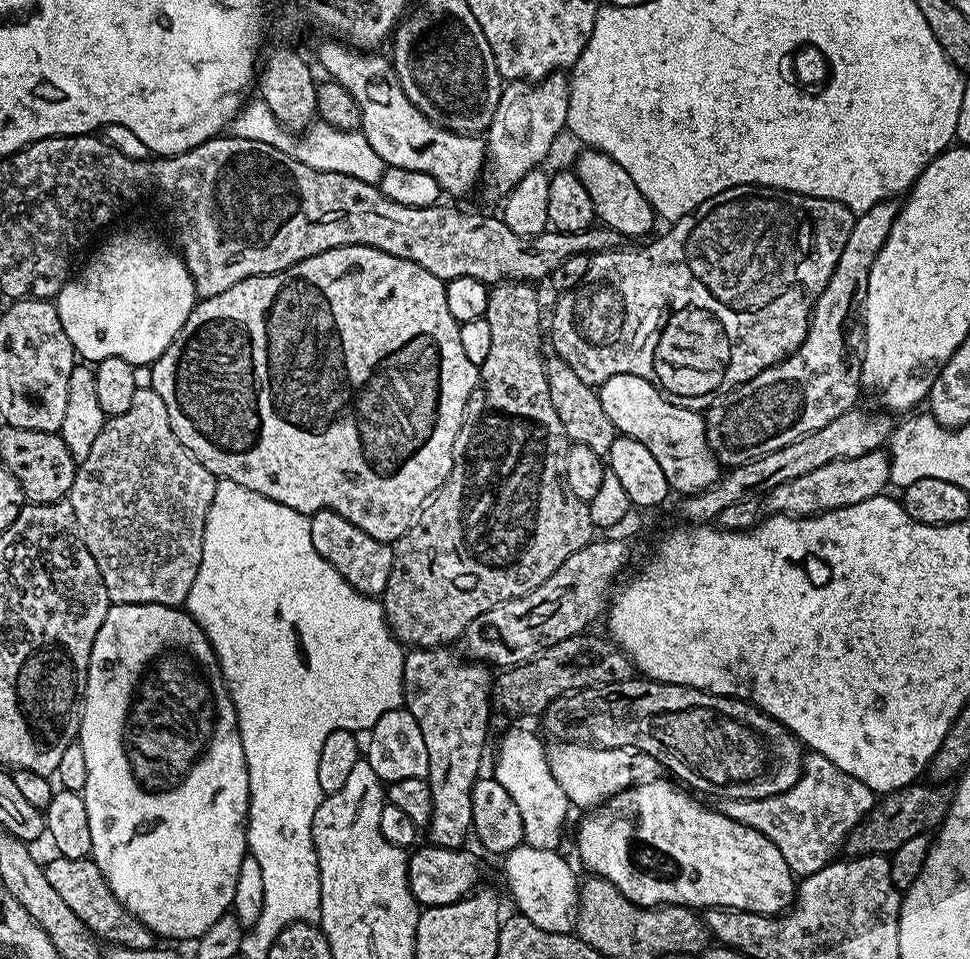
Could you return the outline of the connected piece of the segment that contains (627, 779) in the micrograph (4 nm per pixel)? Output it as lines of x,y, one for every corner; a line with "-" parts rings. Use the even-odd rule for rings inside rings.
564,741
553,743
548,749
548,765
554,780
558,783
560,792
566,794
569,803
573,807
592,810
599,807
610,797
616,796
636,784
645,784
648,780
657,779
661,771
660,763
653,756
638,750
634,746
622,746
621,748
602,748
596,745
566,743

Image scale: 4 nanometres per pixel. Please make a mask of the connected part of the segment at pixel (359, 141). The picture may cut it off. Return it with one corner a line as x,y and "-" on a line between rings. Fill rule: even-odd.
256,98
254,102
245,103
239,114
230,125
231,135
238,138
246,138
254,142
266,142
283,152
291,152
297,160
301,160
306,166
323,172
334,174
350,174
354,178
364,180
367,184
376,184
384,175
386,165
378,154
374,154
374,146
366,142
363,132
343,132
334,126
323,122
313,123
307,132
297,138
287,128
283,128
274,118
270,106
263,100

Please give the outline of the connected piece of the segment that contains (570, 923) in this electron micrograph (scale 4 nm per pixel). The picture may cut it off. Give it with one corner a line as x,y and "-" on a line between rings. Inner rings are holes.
519,844
503,857
504,876
508,879
508,892
516,903
515,911
530,918
538,930
571,933
580,909
580,884
568,860
555,848
531,848

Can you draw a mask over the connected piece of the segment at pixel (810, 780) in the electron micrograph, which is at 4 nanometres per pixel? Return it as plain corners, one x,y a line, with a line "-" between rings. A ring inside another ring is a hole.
809,751
804,758
804,772
790,790
774,794
770,798
725,800
722,810
730,818
734,818
734,822
742,822
746,827
766,834
766,838
770,838
770,842
774,842
774,846
782,850
782,858
786,858
793,874
803,878
833,863
837,855
835,852
845,847
848,836
864,821
869,812
877,807
877,804
877,793
871,792
866,785
858,782
858,778
846,774
846,770
838,770
838,766
834,766
834,762
830,762
822,754

